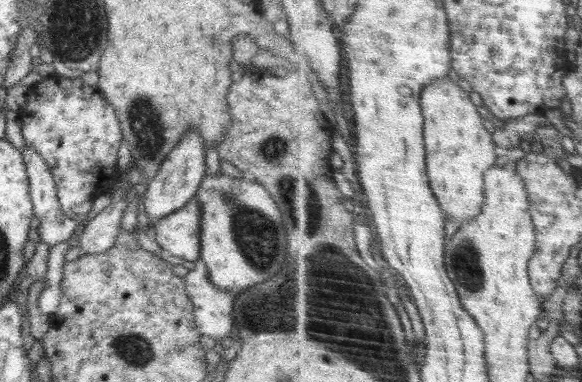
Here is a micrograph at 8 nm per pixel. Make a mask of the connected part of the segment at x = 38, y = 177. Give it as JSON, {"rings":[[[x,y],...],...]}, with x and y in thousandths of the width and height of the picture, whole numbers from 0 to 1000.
{"rings":[[[45,374],[36,403],[43,427],[46,461],[50,463],[50,510],[57,534],[57,563],[69,576],[65,602],[57,613],[57,628],[76,634],[86,647],[98,636],[107,636],[107,631],[127,634],[139,597],[137,584],[127,579],[127,573],[120,573],[107,552],[98,516],[98,484],[84,437],[79,432],[77,416],[72,416],[72,408],[57,385],[45,380]]]}

